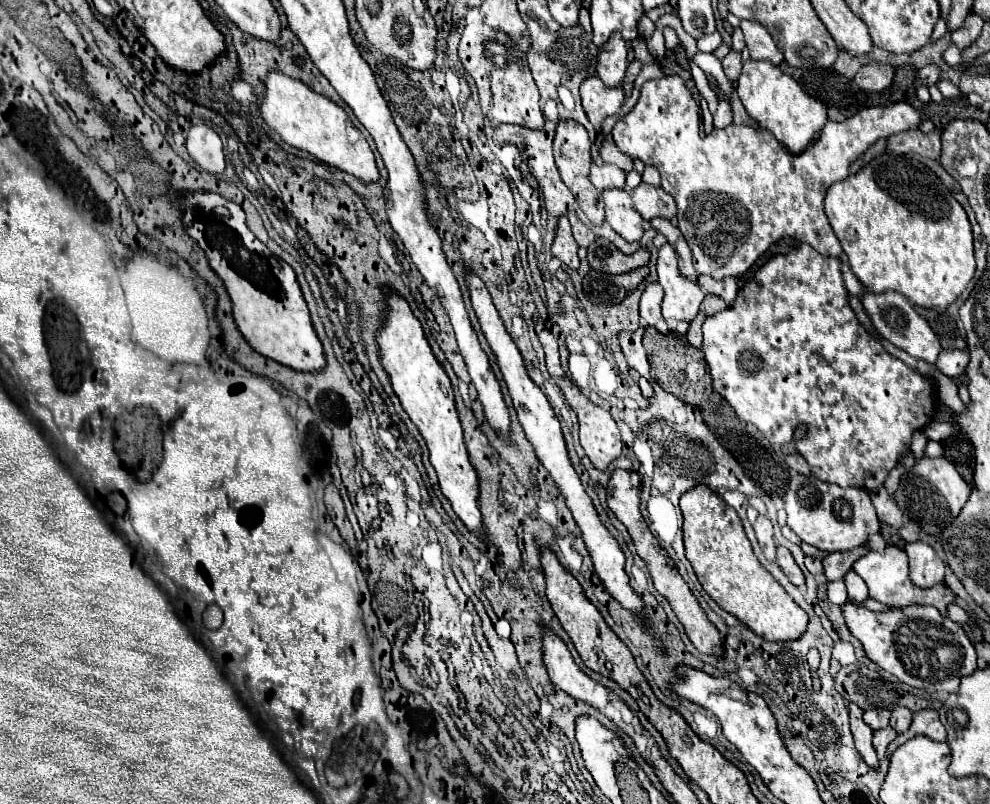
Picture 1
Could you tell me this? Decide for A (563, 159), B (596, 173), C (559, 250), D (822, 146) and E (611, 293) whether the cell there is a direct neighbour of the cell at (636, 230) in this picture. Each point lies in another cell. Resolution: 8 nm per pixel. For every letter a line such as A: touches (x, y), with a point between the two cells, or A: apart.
A: touches (604, 206)
B: touches (613, 187)
C: apart
D: touches (633, 205)
E: apart

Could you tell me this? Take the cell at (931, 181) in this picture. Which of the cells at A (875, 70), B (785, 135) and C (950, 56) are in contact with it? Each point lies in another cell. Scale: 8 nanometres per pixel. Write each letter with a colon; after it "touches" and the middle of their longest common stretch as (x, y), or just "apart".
A: apart
B: apart
C: apart

